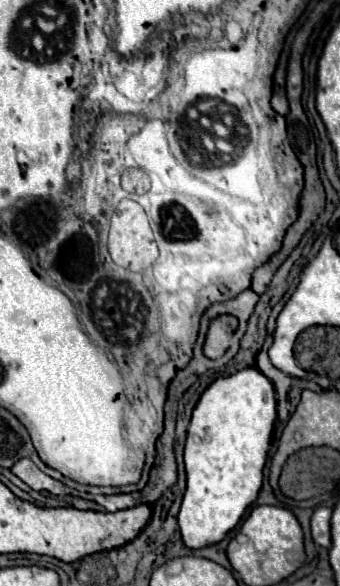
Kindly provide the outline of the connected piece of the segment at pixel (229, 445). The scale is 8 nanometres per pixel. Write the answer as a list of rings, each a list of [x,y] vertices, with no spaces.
[[[256,367],[220,377],[202,393],[194,407],[184,447],[188,485],[178,525],[186,547],[200,549],[220,543],[256,501],[262,489],[274,421],[276,391],[272,381]]]

